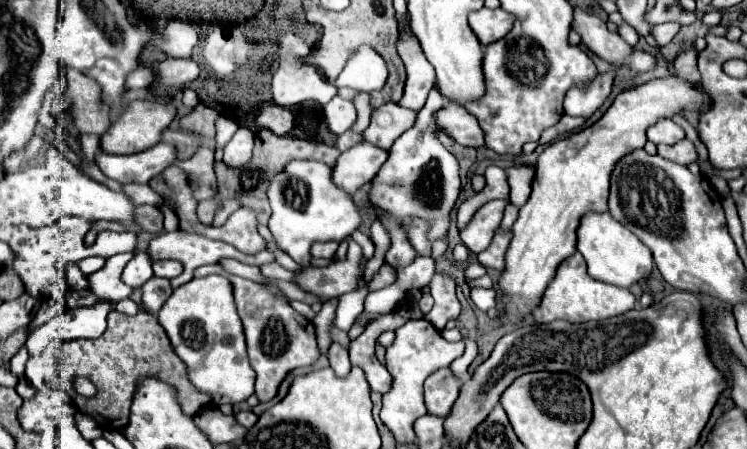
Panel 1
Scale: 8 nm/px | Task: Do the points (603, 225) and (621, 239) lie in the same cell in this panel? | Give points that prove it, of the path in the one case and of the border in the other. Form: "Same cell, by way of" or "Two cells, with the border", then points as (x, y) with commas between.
Same cell, by way of (612, 230)

